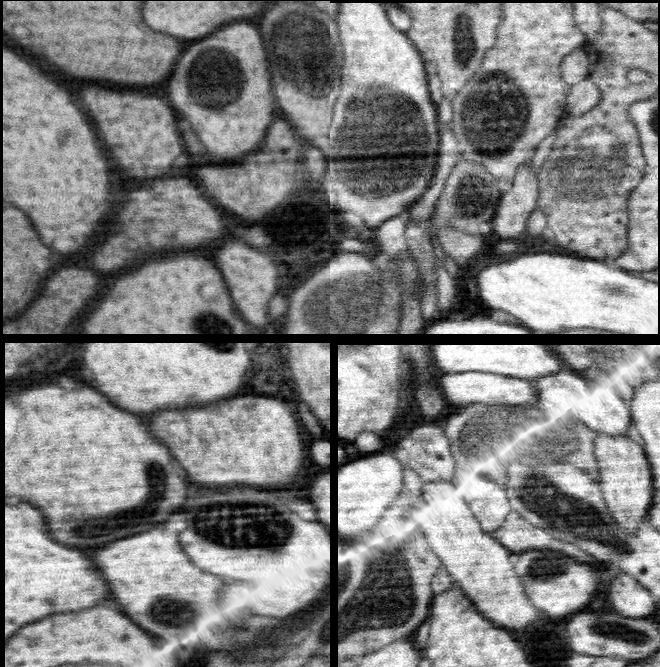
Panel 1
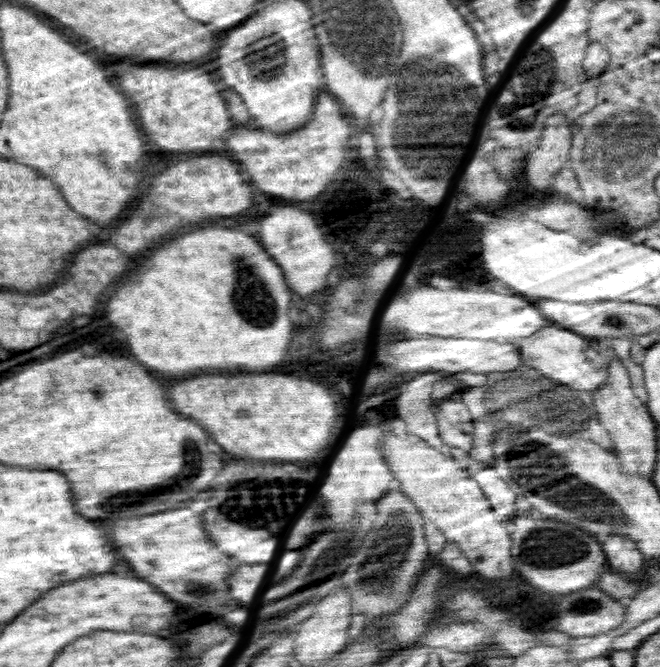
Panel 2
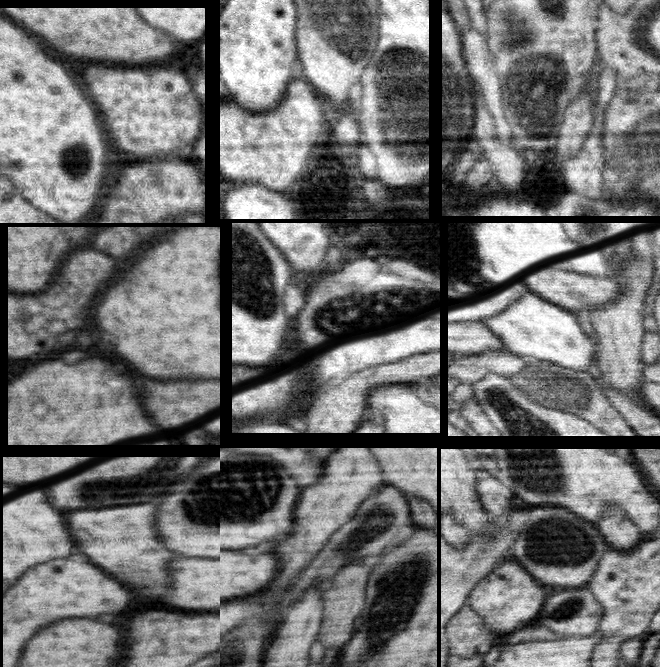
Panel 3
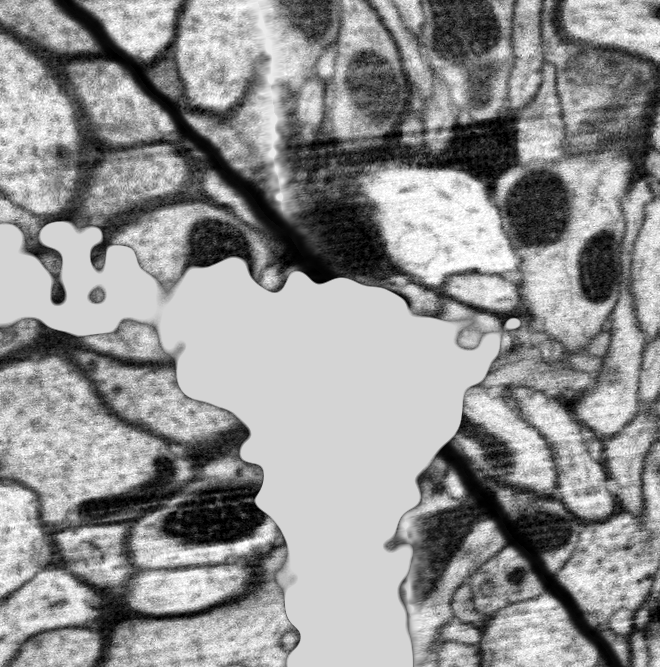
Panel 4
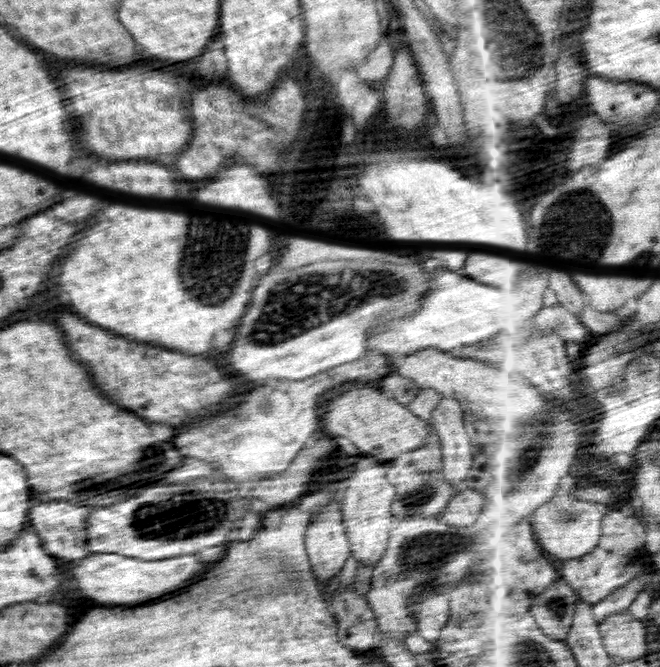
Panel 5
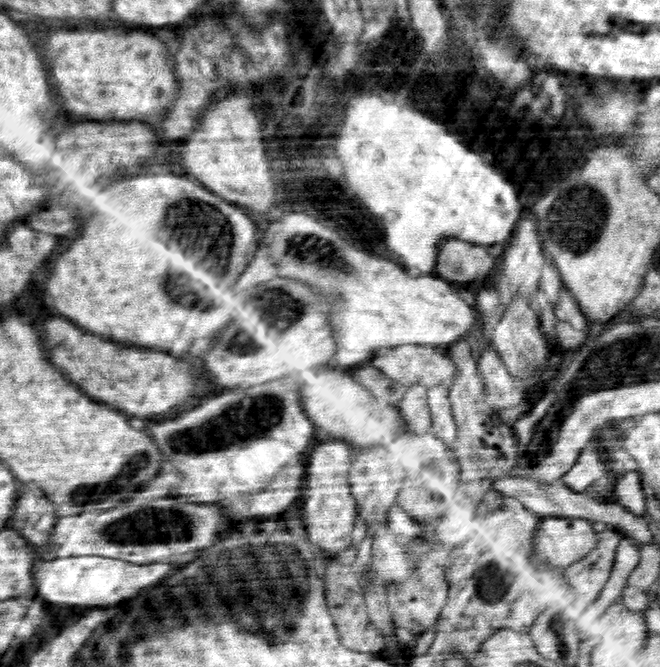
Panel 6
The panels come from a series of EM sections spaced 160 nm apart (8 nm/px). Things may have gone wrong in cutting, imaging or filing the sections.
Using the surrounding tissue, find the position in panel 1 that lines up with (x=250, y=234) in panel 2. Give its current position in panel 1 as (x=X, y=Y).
(x=199, y=248)

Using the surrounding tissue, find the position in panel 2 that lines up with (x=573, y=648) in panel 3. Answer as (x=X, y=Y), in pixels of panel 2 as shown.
(x=567, y=647)

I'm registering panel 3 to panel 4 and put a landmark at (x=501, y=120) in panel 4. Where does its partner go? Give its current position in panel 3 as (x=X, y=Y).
(x=552, y=134)

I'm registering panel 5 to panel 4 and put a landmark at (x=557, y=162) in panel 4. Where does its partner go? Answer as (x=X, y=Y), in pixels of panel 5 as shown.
(x=595, y=187)

